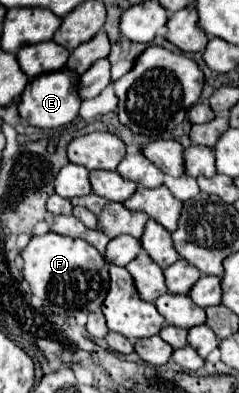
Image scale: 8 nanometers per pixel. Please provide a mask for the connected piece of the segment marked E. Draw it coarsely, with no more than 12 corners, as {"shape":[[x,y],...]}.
{"shape":[[36,76],[18,102],[30,126],[70,124],[80,108],[78,78]]}

